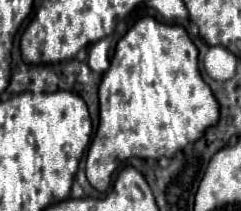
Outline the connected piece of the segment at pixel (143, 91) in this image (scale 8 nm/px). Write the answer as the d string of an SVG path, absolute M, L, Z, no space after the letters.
M143 16L117 42L111 66L103 74L103 80L99 84L99 126L87 150L87 180L93 188L103 192L107 190L111 174L117 170L121 160L127 160L131 156L153 160L159 160L161 156L171 158L187 144L199 140L209 126L217 124L217 120L219 104L199 74L197 48L189 40L185 28L177 24L163 24L151 16Z

